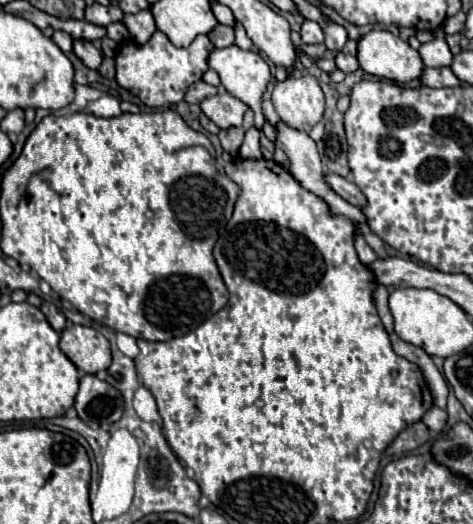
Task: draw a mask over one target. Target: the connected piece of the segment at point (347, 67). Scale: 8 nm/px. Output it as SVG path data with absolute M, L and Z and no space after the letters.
M336 53L336 59L334 59L336 67L344 73L352 73L358 69L358 59L354 55L346 55L346 53Z

